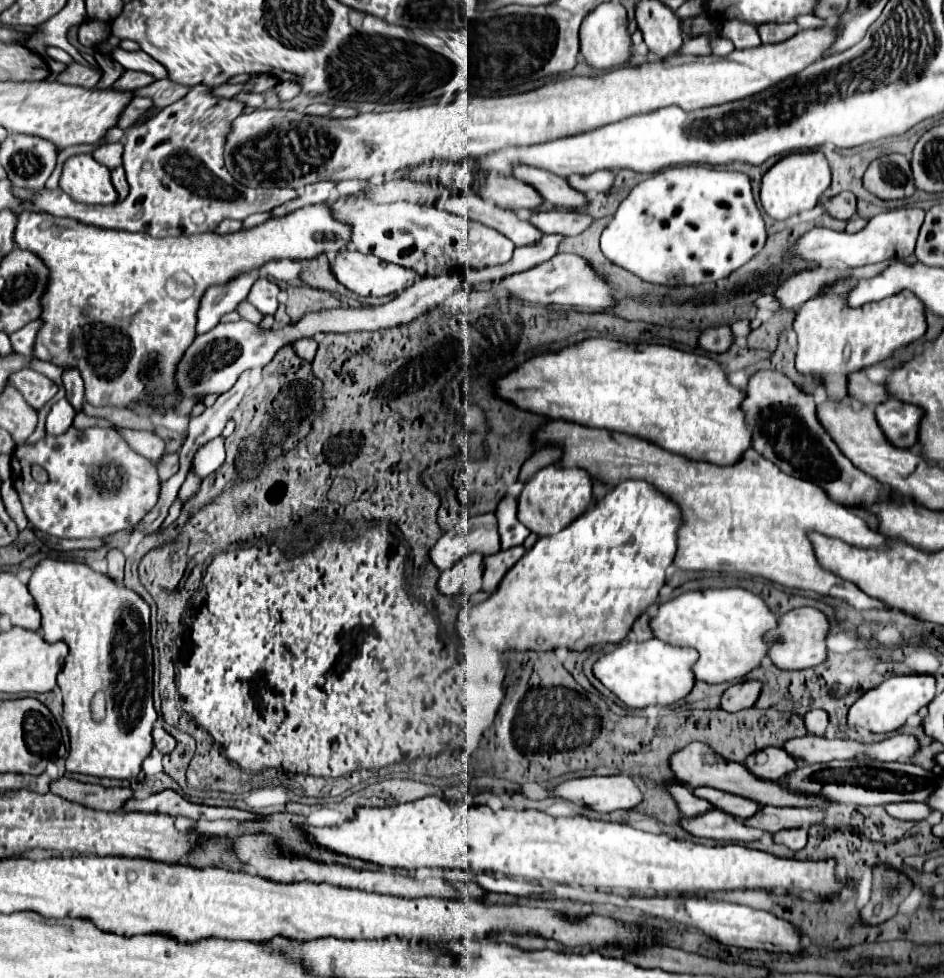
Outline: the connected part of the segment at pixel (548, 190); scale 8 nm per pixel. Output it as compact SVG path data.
M518 171L518 179L524 183L530 183L532 187L538 187L538 191L546 195L546 201L554 205L562 205L568 209L580 209L590 203L586 193L576 191L574 187L570 187L566 179L550 175L548 171Z

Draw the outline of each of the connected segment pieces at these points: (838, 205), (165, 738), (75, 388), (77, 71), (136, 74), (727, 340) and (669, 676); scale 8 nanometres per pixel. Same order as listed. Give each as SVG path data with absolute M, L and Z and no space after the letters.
M840 193L834 199L830 199L830 203L826 205L828 213L836 219L852 219L856 217L856 197L852 193Z
M154 727L154 749L158 753L166 755L166 753L174 751L174 747L176 747L176 739L168 731L164 731L162 727Z
M66 367L62 373L62 385L66 389L66 399L72 403L76 411L80 411L84 403L84 383L80 371L76 367Z
M72 63L62 73L56 75L56 81L66 83L66 85L80 85L80 87L92 89L98 85L98 71L78 65L78 63Z
M126 71L114 85L112 89L138 89L138 87L144 87L144 85L150 85L154 83L154 77L150 73L144 73L144 71Z
M728 325L710 327L700 335L700 347L712 353L724 353L734 345L734 333Z
M656 637L636 643L624 641L612 651L604 653L594 665L594 677L608 687L620 701L628 707L648 707L648 705L672 705L674 701L686 697L694 685L692 663L698 659L698 653L690 647L678 647L664 643Z

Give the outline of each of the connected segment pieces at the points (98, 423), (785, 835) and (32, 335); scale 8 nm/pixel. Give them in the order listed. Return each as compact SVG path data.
M80 411L80 413L76 413L76 417L74 417L74 427L78 427L78 429L86 429L86 427L112 427L112 423L106 421L106 419L88 417L88 415L84 415L84 413Z
M780 831L774 835L774 843L786 845L792 851L800 851L806 845L806 831Z
M36 319L36 321L30 321L28 325L24 325L22 329L14 331L10 335L10 341L12 341L14 351L18 351L24 357L30 357L30 351L34 349L34 341L36 341L36 335L38 335L42 323L44 323L42 319Z

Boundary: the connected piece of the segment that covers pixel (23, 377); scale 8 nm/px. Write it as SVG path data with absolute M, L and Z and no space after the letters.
M22 369L22 371L16 371L8 377L8 381L24 395L24 399L40 409L44 403L48 403L50 399L56 397L58 393L58 383L54 383L52 379L48 379L46 375L42 373L36 373L32 369Z

